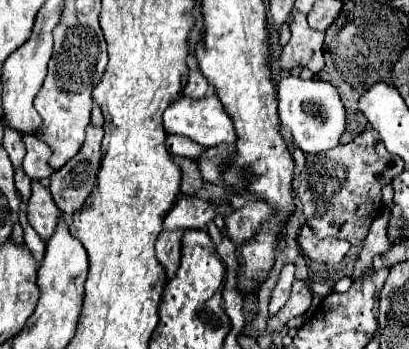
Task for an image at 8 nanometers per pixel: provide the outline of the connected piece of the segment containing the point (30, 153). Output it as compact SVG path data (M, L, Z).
M37 136L35 138L23 138L27 146L27 154L23 160L23 170L31 180L43 180L53 174L53 168L49 166L49 158L53 156L53 150L41 142Z

